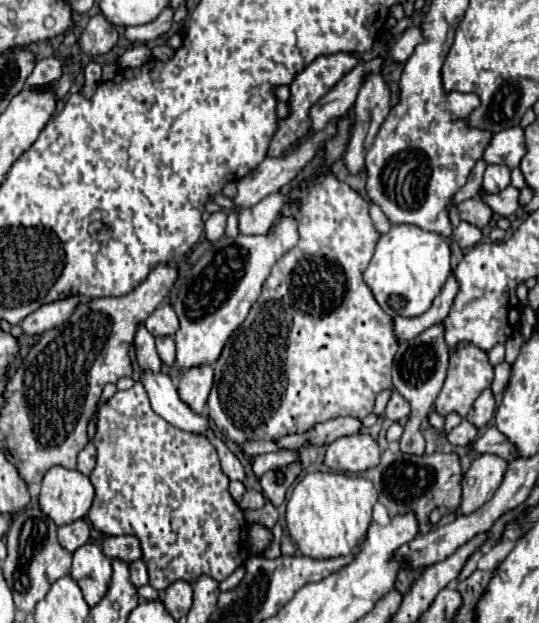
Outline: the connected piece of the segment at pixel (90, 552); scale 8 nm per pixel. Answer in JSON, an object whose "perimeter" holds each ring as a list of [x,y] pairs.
{"perimeter":[[[84,544],[74,552],[72,578],[82,588],[88,606],[96,606],[108,592],[112,580],[112,562],[96,544]]]}

